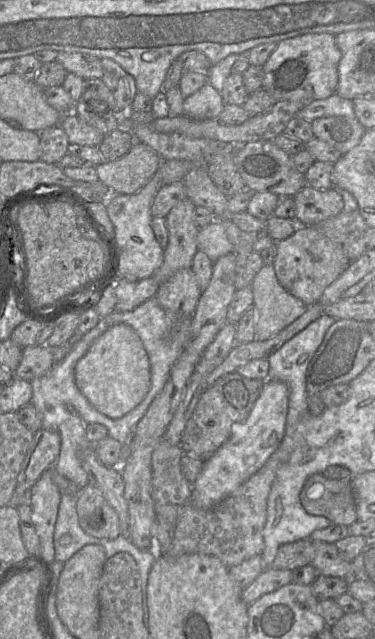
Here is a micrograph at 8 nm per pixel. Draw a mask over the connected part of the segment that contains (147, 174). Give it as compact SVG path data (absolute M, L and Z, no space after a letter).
M135 142L130 151L114 161L96 166L98 180L112 194L133 194L142 189L157 173L163 160L149 146Z

